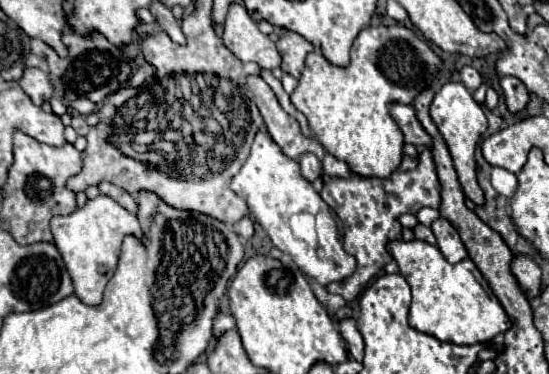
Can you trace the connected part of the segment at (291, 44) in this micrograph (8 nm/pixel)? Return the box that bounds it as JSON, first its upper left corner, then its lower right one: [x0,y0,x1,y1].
[276,29,314,77]

